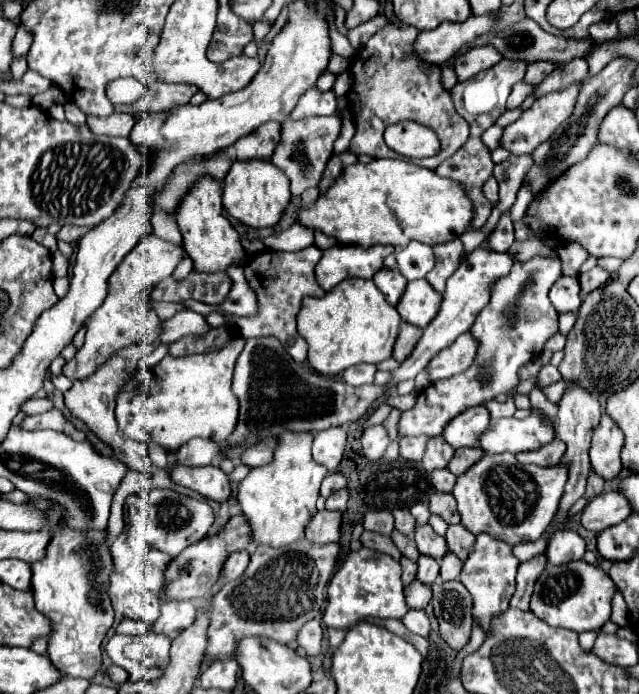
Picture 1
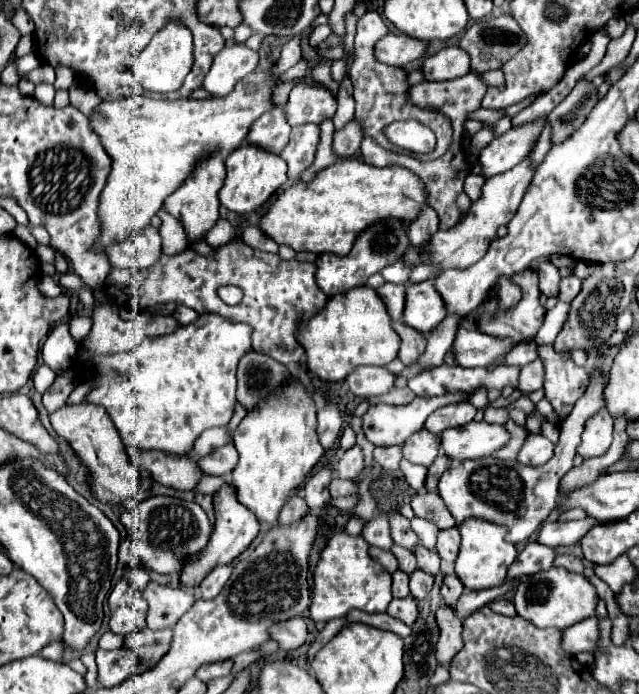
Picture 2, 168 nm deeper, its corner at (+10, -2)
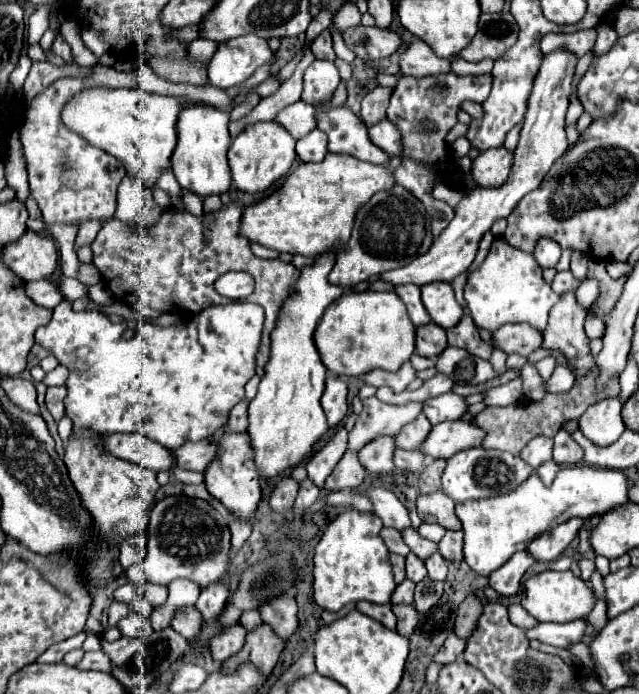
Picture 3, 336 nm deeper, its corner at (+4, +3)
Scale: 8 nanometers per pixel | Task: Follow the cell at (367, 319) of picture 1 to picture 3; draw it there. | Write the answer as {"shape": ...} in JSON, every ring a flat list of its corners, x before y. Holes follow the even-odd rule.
{"shape":[[394,291,344,293,328,305,314,331,322,363,340,377,360,377,372,369,398,371,414,353,414,339,416,327]]}

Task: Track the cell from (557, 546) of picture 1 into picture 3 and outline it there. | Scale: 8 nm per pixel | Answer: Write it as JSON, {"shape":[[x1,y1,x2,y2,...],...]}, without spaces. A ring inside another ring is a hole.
{"shape":[[520,551,516,555,512,555,500,569,496,569,492,575,490,575,490,587,504,595,504,597,510,597,510,595,516,595,518,589,520,589,520,579,522,575,526,573,528,567,534,565,534,559,526,553,526,551]]}

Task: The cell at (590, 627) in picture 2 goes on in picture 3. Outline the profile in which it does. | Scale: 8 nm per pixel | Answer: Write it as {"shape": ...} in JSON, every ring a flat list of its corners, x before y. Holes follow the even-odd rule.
{"shape":[[576,619,572,623,538,623,536,627,526,629,524,635,528,639,536,639,536,641,564,649,572,643,582,641,584,627,586,627,584,619]]}

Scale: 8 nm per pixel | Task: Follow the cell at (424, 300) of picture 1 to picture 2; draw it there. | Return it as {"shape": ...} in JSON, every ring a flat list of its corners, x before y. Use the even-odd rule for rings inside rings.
{"shape":[[432,280,410,284,406,288,406,306,402,314,404,324,418,332,430,332,442,322,442,316,446,316,446,308,442,298,438,298]]}

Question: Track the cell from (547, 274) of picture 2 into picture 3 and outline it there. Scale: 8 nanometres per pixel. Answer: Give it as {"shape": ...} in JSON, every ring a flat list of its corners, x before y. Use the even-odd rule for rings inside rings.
{"shape":[[538,239,534,247,534,257,542,269,556,267,560,259,560,245,556,245,554,239]]}

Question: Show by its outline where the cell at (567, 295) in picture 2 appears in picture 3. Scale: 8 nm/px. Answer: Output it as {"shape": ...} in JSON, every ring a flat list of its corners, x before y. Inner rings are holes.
{"shape":[[560,271,560,273,556,273,556,277,552,279,552,289,554,289,558,295,562,295,564,291,574,291,574,289,578,289,578,285,580,285,580,283,576,283,576,279,572,277,570,271]]}

